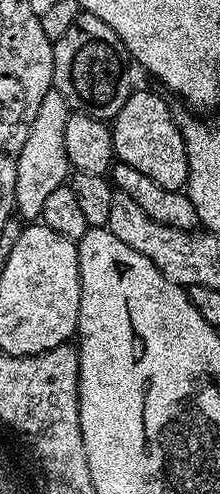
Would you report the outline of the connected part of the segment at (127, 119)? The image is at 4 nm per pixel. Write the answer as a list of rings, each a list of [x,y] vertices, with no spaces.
[[[131,91],[128,102],[120,106],[112,121],[114,154],[121,163],[140,170],[164,190],[182,190],[187,187],[188,154],[179,121],[174,120],[166,100],[154,92]]]

